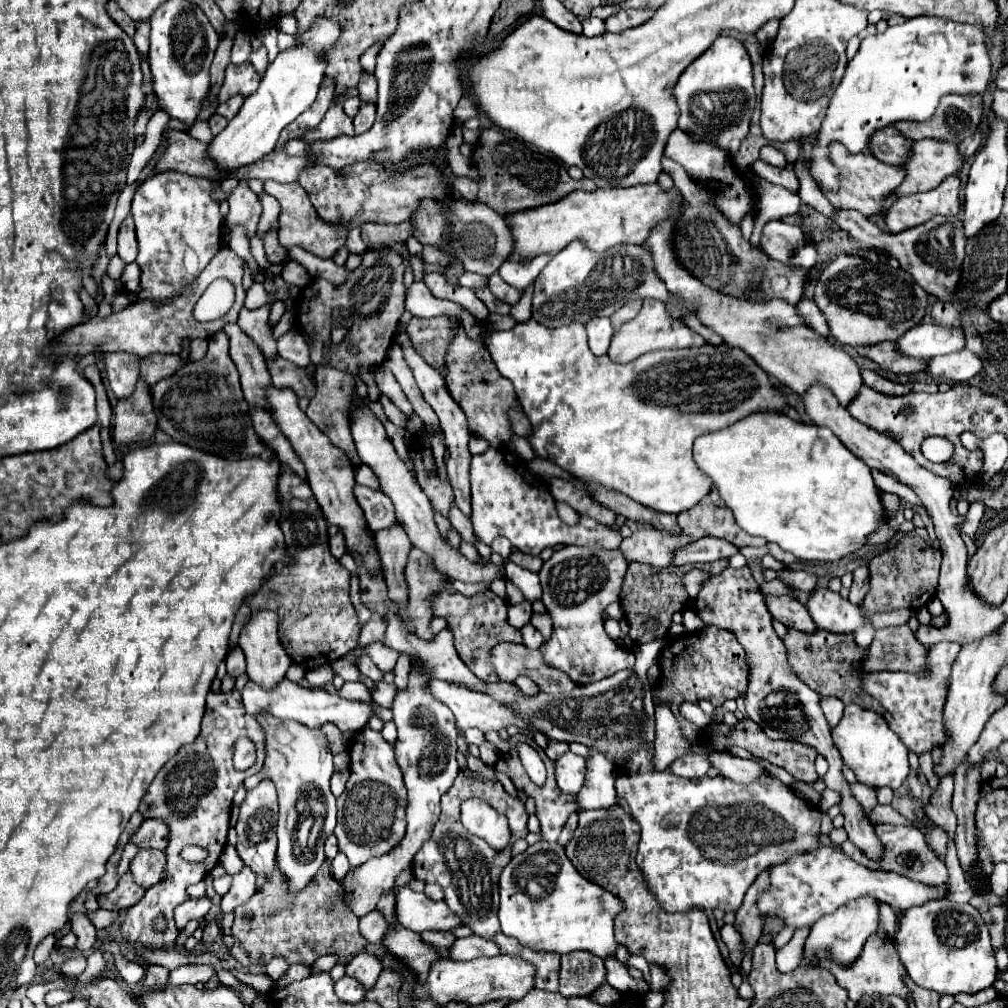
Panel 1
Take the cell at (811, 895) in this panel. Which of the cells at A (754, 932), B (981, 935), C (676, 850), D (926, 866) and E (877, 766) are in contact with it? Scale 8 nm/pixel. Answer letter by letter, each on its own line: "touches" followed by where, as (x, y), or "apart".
A: touches (761, 894)
B: touches (921, 904)
C: touches (795, 855)
D: touches (885, 870)
E: apart

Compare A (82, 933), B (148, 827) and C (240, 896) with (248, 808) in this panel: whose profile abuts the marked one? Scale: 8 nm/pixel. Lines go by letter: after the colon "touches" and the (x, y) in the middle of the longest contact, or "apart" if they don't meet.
A: apart
B: apart
C: touches (250, 869)

